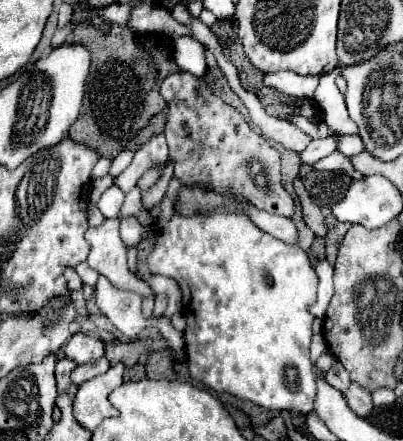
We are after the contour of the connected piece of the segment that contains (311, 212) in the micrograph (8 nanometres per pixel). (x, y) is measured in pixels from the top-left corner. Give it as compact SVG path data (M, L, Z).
M300 178L294 180L294 190L296 190L296 196L300 198L306 226L308 226L316 236L326 236L326 234L328 234L328 226L326 226L324 214L322 214L320 206L312 202L312 198L308 196L308 192L306 192L306 188L304 188L304 184L302 184Z

